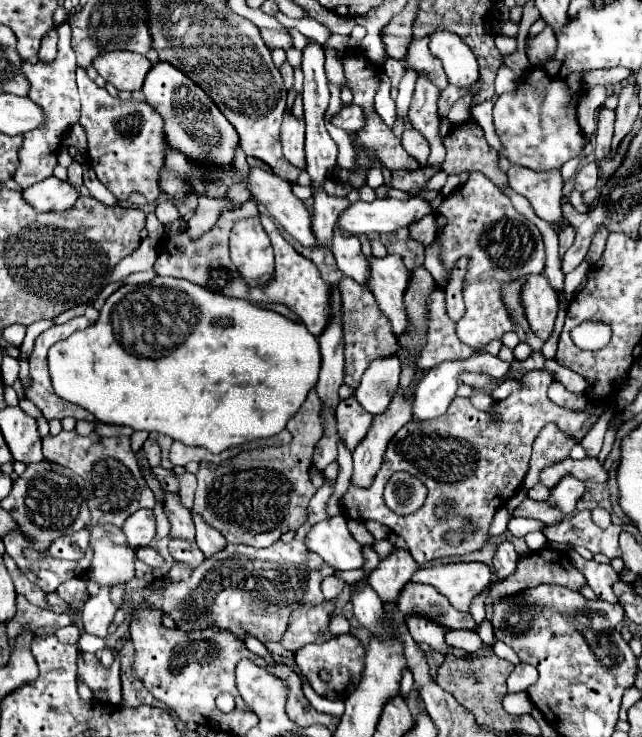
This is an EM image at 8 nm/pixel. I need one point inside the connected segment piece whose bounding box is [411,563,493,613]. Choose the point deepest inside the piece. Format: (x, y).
(460, 582)

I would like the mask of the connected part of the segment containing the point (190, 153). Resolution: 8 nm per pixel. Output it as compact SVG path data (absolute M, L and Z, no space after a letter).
M155 63L147 73L143 85L145 101L163 117L165 121L165 141L171 149L179 151L195 163L199 169L205 167L223 167L229 169L233 165L235 151L239 147L239 135L235 127L225 119L225 115L211 103L211 97L201 91L191 79L187 79L179 69L167 63Z

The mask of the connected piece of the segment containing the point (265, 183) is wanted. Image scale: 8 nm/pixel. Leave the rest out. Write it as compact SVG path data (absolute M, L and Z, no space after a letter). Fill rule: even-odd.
M263 169L249 171L249 189L253 199L269 209L269 215L281 223L281 227L303 247L317 247L317 239L311 229L311 217L301 199L291 191L291 183L279 179Z

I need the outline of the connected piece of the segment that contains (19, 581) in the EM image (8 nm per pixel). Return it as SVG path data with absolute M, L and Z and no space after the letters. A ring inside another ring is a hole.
M5 555L3 559L5 559L7 571L9 571L9 575L11 575L13 583L15 583L17 593L23 595L29 603L35 603L35 605L39 605L39 607L47 607L47 603L45 603L45 593L43 593L39 587L35 587L31 581L27 581L25 575L21 575L21 571L13 565L13 559L11 559L9 555Z

